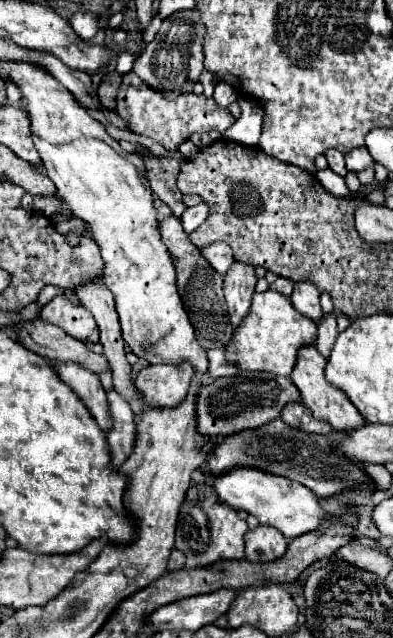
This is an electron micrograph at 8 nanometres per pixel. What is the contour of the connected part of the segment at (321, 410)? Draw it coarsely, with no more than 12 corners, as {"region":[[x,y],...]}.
{"region":[[305,347],[291,381],[315,419],[335,431],[365,419],[325,383],[327,359]]}

